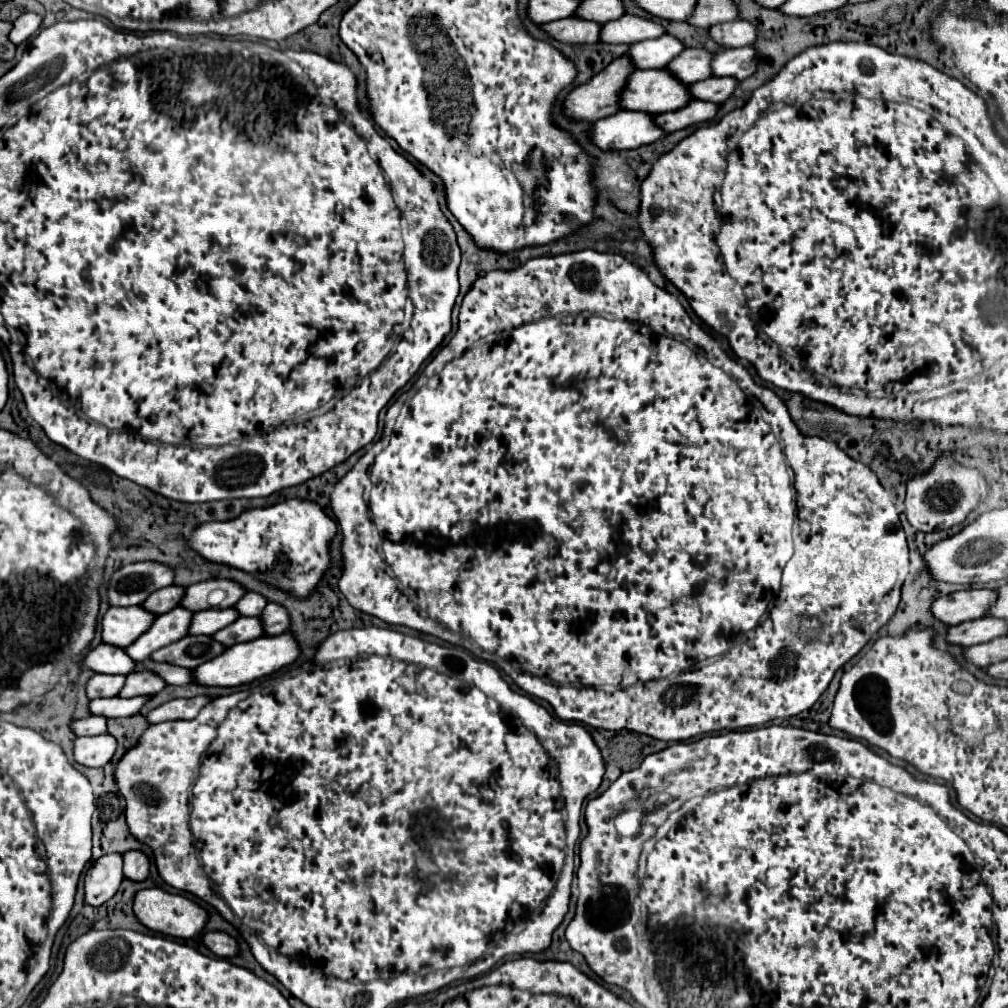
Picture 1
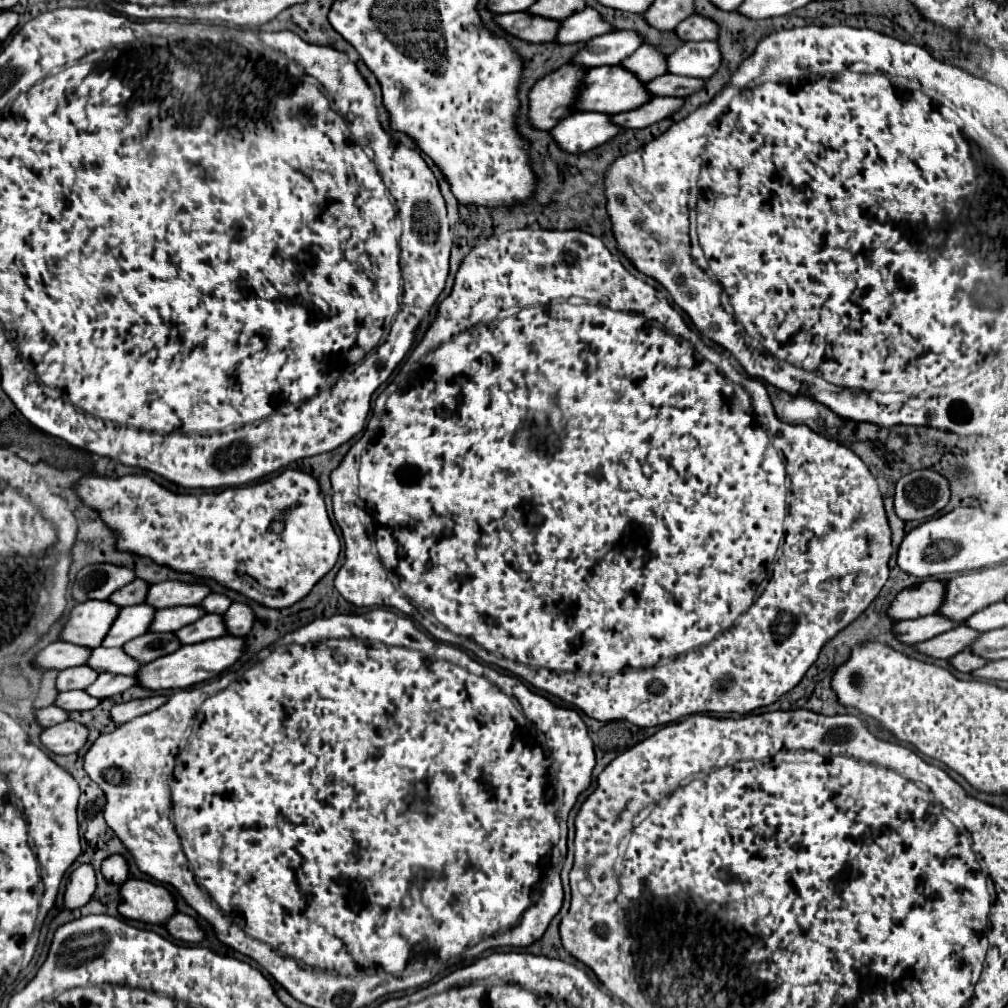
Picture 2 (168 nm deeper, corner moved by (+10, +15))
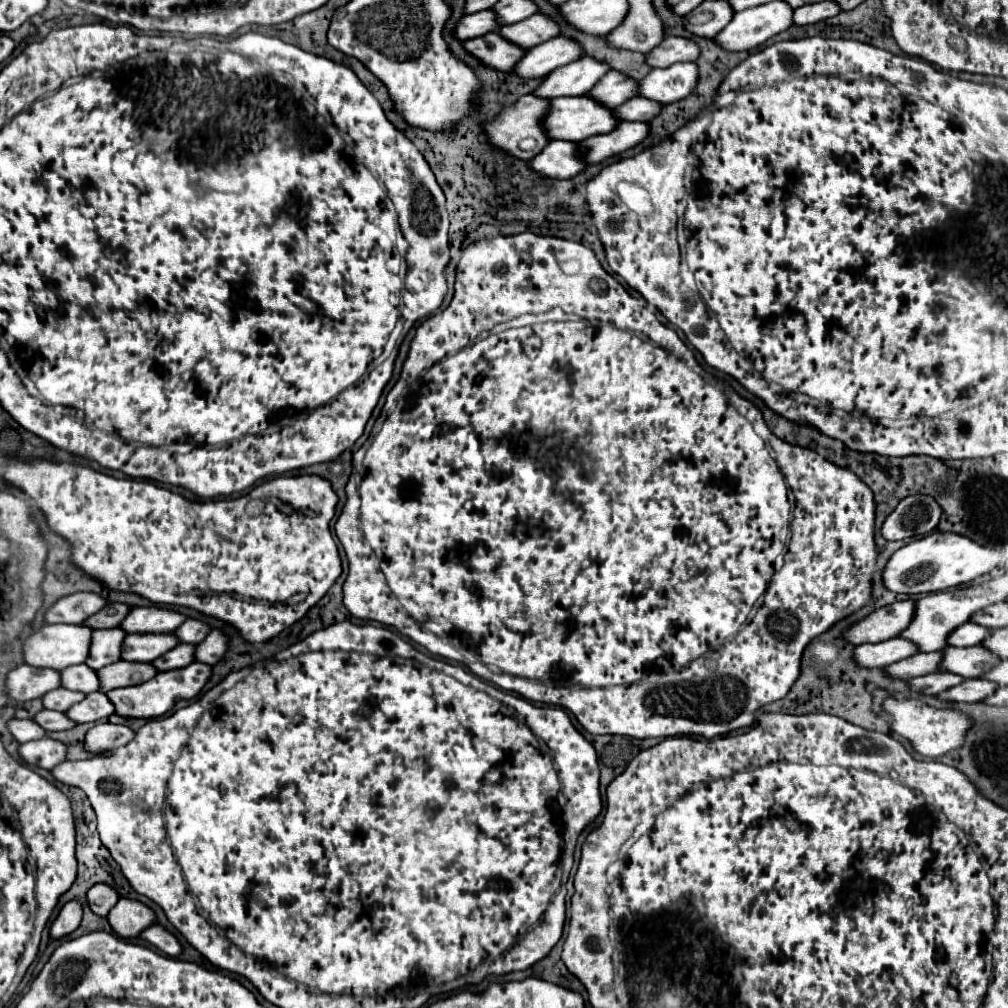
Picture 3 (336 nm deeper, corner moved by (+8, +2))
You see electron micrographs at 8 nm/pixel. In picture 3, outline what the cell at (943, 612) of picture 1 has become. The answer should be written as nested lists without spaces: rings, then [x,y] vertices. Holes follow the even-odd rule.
[[[913,600],[895,602],[891,606],[885,606],[885,608],[879,608],[871,614],[867,614],[865,618],[861,618],[853,626],[849,626],[843,632],[843,638],[847,642],[851,642],[853,646],[867,644],[867,642],[875,644],[875,642],[895,638],[903,632],[905,626],[909,626],[913,612],[915,612]]]

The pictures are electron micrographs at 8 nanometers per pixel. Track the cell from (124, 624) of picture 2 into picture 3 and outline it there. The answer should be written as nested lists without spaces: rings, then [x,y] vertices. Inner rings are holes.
[[[121,628],[109,630],[93,630],[91,634],[91,650],[87,656],[87,666],[93,670],[101,670],[103,666],[117,662],[121,658],[121,642],[125,632]]]

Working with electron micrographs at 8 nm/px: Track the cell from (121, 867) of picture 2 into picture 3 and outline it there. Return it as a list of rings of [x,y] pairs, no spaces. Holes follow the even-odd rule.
[[[95,884],[89,892],[87,892],[87,902],[89,908],[93,910],[93,914],[97,916],[107,916],[109,910],[117,904],[119,896],[113,888],[105,886],[105,884]]]

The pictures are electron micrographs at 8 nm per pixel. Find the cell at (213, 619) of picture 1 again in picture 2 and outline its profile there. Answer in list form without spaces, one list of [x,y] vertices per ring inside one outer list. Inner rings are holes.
[[[183,605],[173,609],[159,609],[155,615],[155,621],[151,625],[151,631],[155,633],[167,633],[167,631],[179,631],[181,627],[197,621],[201,615],[205,615],[205,609],[199,605]]]

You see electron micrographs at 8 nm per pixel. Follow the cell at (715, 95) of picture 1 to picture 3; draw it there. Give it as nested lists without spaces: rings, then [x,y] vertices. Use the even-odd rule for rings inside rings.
[[[631,98],[621,106],[613,108],[615,118],[621,122],[649,122],[655,114],[659,114],[659,102],[647,102],[647,98]]]

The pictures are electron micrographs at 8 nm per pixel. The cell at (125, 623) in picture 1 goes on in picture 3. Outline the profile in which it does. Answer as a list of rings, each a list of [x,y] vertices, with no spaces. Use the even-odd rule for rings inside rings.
[[[49,624],[27,636],[23,662],[35,668],[63,670],[87,660],[91,628],[81,624]]]

